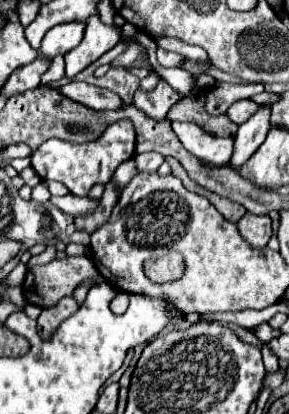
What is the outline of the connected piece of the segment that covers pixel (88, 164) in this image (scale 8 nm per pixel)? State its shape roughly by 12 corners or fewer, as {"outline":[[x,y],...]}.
{"outline":[[119,119],[93,141],[49,139],[33,153],[41,179],[85,197],[135,155]]}

